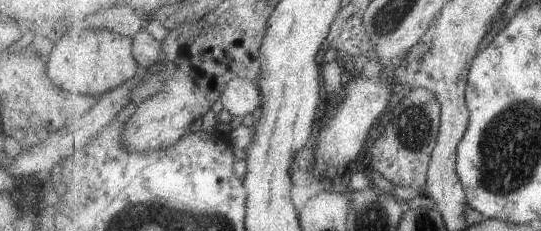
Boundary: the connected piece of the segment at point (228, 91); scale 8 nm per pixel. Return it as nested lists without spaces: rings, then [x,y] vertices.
[[[236,78],[229,81],[220,100],[232,116],[243,118],[262,105],[263,95],[257,82]]]

